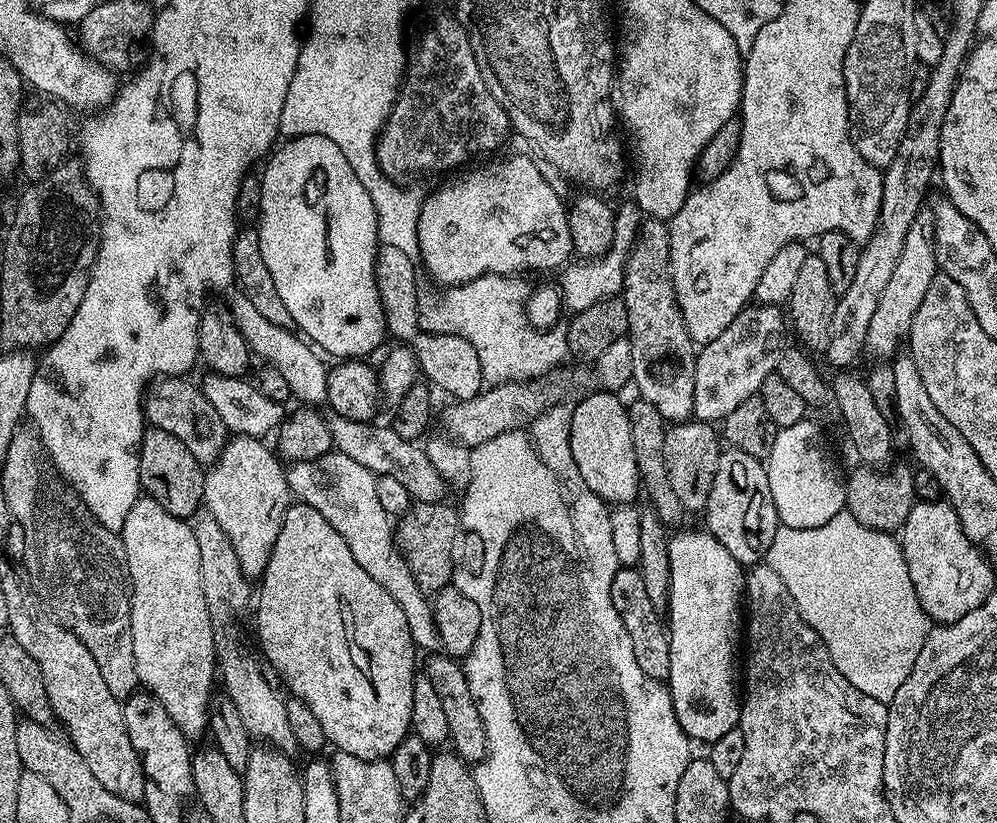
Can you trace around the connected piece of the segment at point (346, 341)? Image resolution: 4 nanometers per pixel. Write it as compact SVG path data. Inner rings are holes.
M307 132L305 136L285 139L283 143L267 157L268 165L260 176L262 206L258 231L262 258L274 278L282 303L294 317L296 328L321 353L336 356L332 358L371 357L371 352L386 339L382 302L375 285L378 237L374 202L366 186L358 182L354 166L346 162L342 150L338 150L330 138Z

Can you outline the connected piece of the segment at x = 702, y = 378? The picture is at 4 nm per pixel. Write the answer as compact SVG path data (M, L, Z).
M752 302L740 311L738 318L734 318L730 326L726 326L726 330L722 330L722 334L718 334L718 338L714 338L697 351L694 366L694 410L692 411L695 419L722 422L728 417L730 410L746 402L746 398L759 393L762 382L766 382L769 374L776 370L776 362L785 347L784 324L786 328L786 312L783 307Z

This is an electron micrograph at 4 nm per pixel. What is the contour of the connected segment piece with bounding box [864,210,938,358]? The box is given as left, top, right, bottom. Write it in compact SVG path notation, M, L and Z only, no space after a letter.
M922 210L914 218L910 230L906 230L906 242L902 246L902 254L894 266L894 274L890 282L886 282L886 290L882 290L882 298L878 298L878 310L874 310L874 318L870 318L870 328L866 330L864 347L868 352L872 351L876 358L895 357L900 339L903 336L905 339L911 333L912 315L918 310L918 306L922 306L922 298L926 298L926 290L930 290L930 282L938 275L933 238L932 213Z

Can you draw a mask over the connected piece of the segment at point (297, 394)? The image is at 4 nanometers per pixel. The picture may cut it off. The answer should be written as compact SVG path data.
M236 294L232 304L230 303L230 311L242 338L246 338L249 353L255 359L257 356L257 361L274 366L274 370L284 375L293 397L301 405L320 406L320 382L326 382L328 377L328 368L320 361L321 353L295 331L266 322L266 318L262 318L262 314L254 310L253 304L243 294Z

